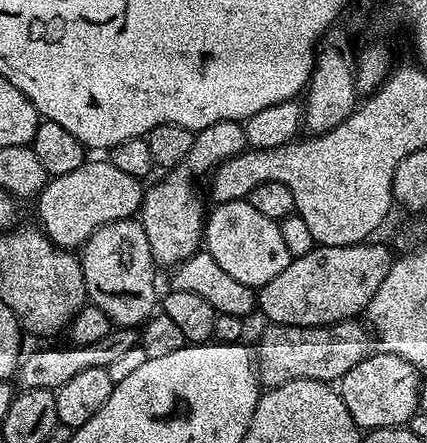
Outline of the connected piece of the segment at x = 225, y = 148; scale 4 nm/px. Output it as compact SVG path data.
M219 120L214 126L206 126L196 133L190 154L176 168L169 168L157 184L148 184L144 189L144 200L140 203L138 219L146 238L150 238L152 259L157 265L175 266L201 251L204 235L206 207L200 201L192 183L196 176L211 173L219 164L248 148L243 123L239 120Z

